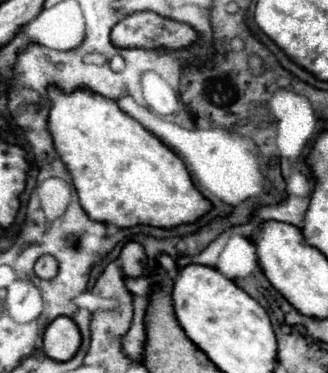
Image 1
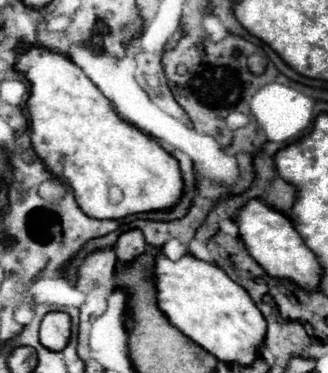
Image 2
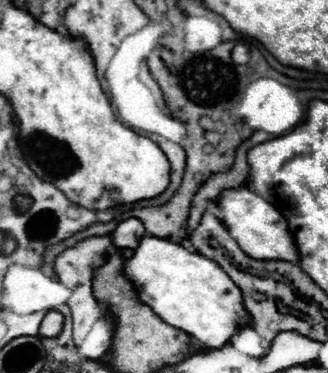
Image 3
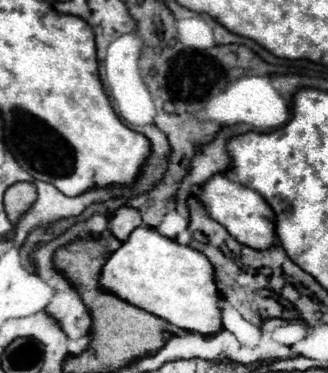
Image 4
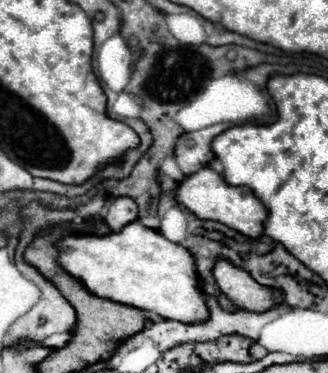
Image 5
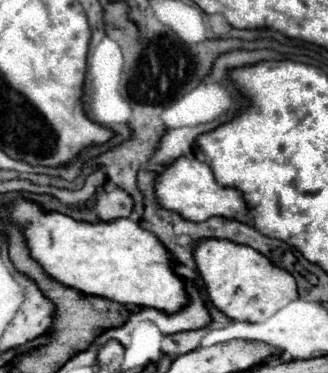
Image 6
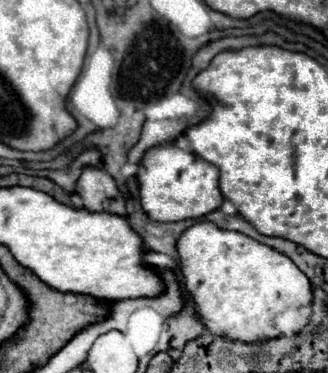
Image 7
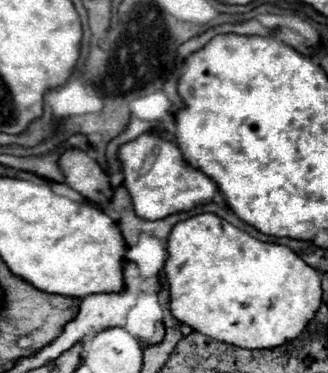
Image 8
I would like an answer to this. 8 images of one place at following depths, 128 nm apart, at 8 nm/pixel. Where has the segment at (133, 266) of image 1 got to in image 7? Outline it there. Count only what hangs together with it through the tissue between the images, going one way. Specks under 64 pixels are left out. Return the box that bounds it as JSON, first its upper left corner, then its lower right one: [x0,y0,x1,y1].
[78,166,126,216]

